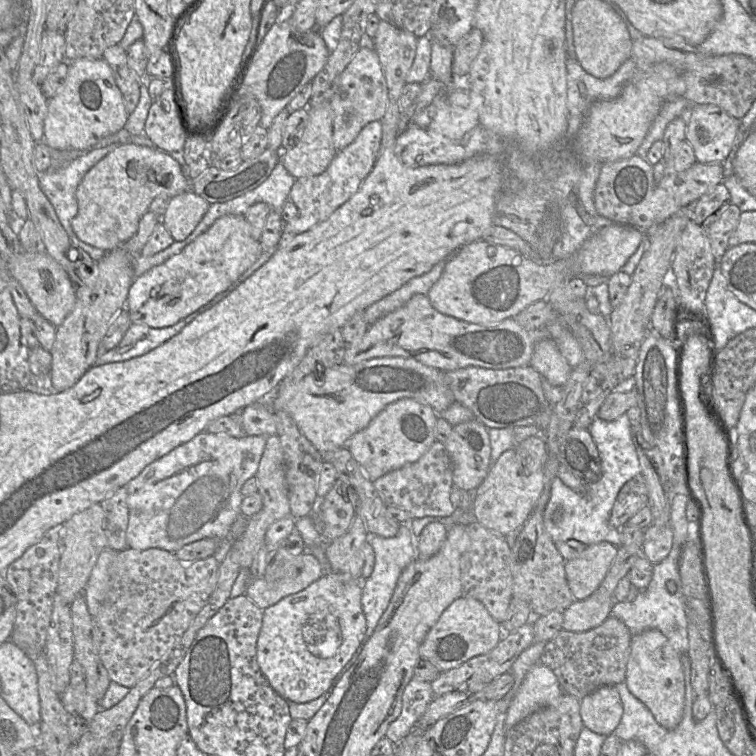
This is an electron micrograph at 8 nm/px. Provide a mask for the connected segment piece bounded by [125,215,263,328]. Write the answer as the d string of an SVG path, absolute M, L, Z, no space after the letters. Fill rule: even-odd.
M243 215L219 217L180 253L134 279L125 307L131 322L152 328L176 324L229 288L256 262L262 251L260 241L253 238Z

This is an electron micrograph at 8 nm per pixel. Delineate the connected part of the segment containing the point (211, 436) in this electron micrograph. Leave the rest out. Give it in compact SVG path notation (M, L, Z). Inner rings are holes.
M200 432L148 464L125 486L129 511L126 530L128 548L158 548L175 553L183 546L204 538L225 539L241 513L241 488L249 478L255 476L267 436L270 435L246 435L236 438L225 433Z

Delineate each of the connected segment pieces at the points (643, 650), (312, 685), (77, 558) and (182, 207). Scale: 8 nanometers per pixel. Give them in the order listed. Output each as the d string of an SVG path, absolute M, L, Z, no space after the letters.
M656 629L633 635L626 667L629 691L653 714L663 728L671 730L681 722L685 705L685 680L681 655Z
M326 571L304 590L288 595L263 610L257 640L257 663L271 687L287 702L307 703L328 694L334 682L367 639L367 622L361 598L363 585L343 573Z
M94 504L73 515L63 525L57 595L67 605L70 605L78 596L83 595L83 590L97 559L101 551L107 547L105 513L100 504Z
M187 190L169 199L160 221L175 241L183 241L199 224L209 205L195 192Z

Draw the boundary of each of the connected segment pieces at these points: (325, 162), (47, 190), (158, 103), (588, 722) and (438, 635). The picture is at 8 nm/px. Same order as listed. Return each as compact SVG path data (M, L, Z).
M329 104L305 107L308 109L309 122L299 142L289 151L281 152L280 161L295 178L311 177L323 173L337 154L333 144L333 114Z
M111 144L102 148L92 148L88 151L86 155L76 158L65 167L49 168L47 171L39 173L38 175L39 187L45 194L49 202L52 204L61 225L67 232L71 244L83 249L95 261L101 259L106 252L79 240L71 227L71 221L73 217L77 214L77 200L75 192L85 174L101 159L114 151L120 145L122 144Z
M173 87L166 89L152 102L143 133L156 148L170 152L182 152L191 133L185 127L175 99Z
M602 686L580 701L586 728L603 736L614 733L623 715L623 703L614 686Z
M462 595L450 604L429 630L420 646L420 658L429 660L440 672L445 672L473 657L488 653L501 639L502 625L489 614L479 600Z

